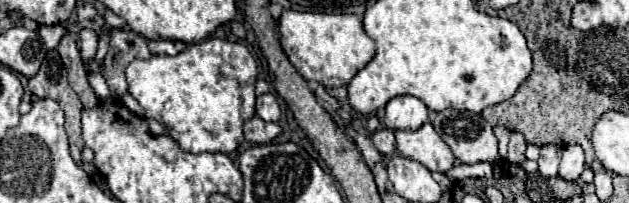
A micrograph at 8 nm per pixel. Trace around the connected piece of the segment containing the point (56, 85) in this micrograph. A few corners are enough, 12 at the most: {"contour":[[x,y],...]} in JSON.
{"contour":[[56,50],[48,52],[28,88],[54,98],[66,114],[70,152],[80,164],[82,104],[68,86]]}

